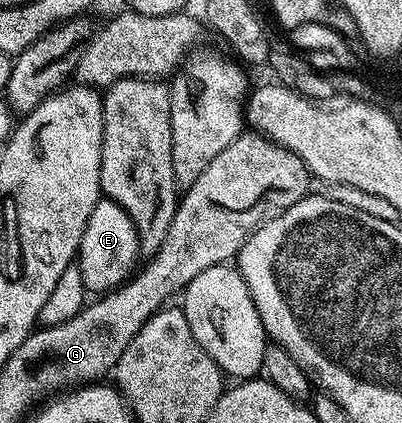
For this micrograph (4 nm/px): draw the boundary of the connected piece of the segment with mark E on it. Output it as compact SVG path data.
M99 197L92 216L88 216L88 224L84 224L76 259L87 291L108 292L117 287L129 275L130 264L136 258L136 245L135 228L124 208L108 197Z

